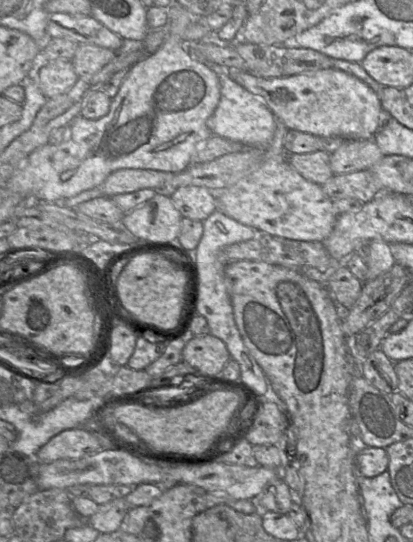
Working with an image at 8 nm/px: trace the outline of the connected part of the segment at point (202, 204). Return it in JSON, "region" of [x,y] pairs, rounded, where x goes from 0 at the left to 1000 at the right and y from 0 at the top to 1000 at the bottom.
{"region":[[[433,345],[412,365],[443,402],[492,410],[525,387],[523,356],[496,345]]]}

